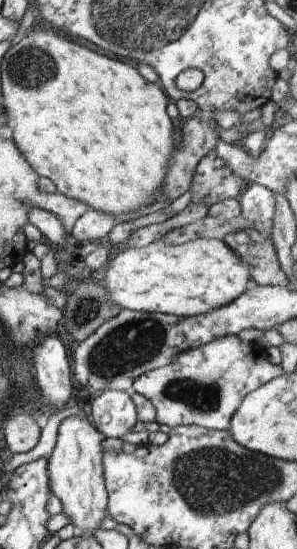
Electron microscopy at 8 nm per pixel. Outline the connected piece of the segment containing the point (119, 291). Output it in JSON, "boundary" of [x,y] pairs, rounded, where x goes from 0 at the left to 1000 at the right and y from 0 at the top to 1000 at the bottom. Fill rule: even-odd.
{"boundary":[[[660,435],[606,446],[579,446],[559,439],[515,439],[478,450],[401,450],[320,506],[364,530],[374,550],[414,563],[579,572],[630,579],[694,574],[754,559],[808,541],[845,519],[842,486],[741,435]]]}

